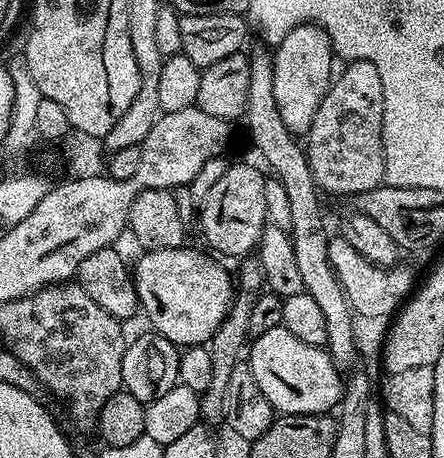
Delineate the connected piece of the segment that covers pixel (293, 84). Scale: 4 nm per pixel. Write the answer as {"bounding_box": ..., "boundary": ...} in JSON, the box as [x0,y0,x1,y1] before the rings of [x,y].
{"bounding_box":[272,23,334,135],"boundary":[[[311,23],[295,25],[275,46],[272,53],[274,99],[278,103],[282,123],[286,123],[289,133],[304,135],[312,126],[314,115],[334,80],[330,75],[330,63],[333,60],[332,41],[328,34],[320,26]]]}

